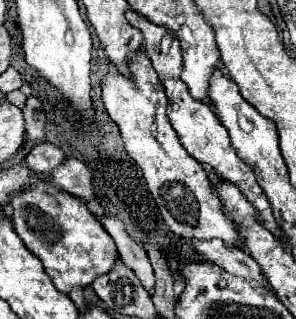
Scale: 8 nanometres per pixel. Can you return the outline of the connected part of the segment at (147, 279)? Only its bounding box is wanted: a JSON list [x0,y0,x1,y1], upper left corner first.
[102,219,154,293]

